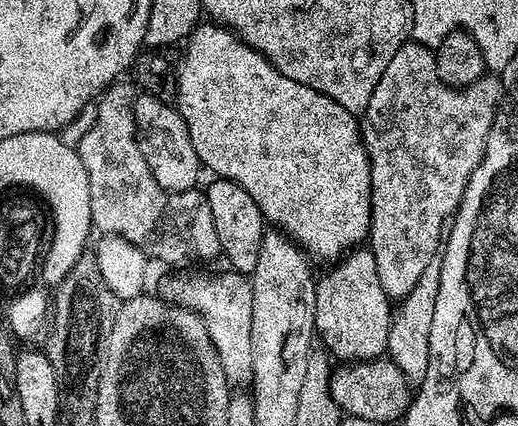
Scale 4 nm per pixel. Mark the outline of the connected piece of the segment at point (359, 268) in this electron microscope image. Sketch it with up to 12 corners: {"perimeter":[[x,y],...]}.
{"perimeter":[[372,251],[317,280],[315,332],[330,357],[384,357],[391,297]]}

